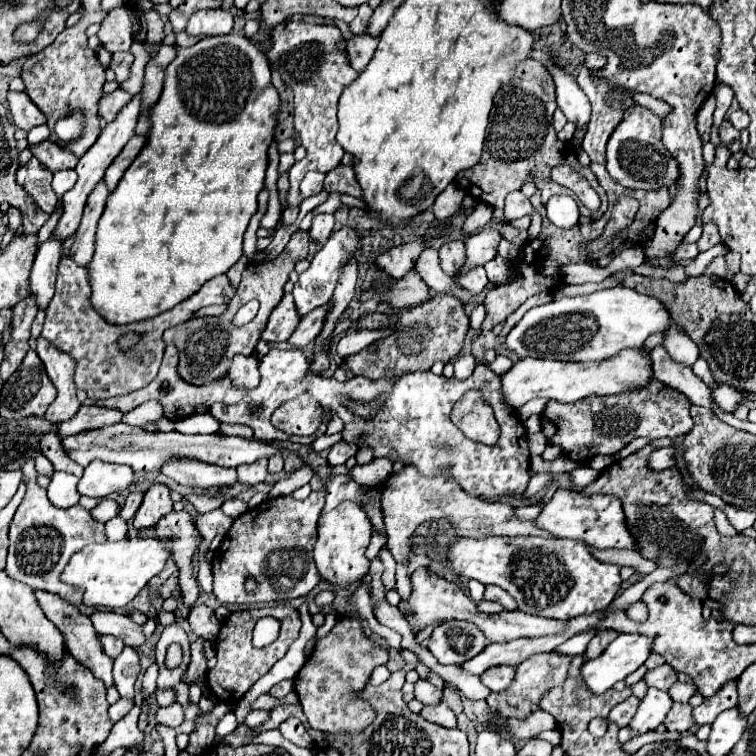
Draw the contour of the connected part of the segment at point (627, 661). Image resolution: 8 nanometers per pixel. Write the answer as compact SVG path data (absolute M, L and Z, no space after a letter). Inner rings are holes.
M618 635L606 651L596 657L588 659L580 669L580 681L588 685L592 693L604 693L614 683L624 681L630 673L634 673L648 655L652 653L652 639L644 635Z

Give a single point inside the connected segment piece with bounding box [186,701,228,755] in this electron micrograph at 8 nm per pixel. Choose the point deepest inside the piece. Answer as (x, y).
(203, 737)

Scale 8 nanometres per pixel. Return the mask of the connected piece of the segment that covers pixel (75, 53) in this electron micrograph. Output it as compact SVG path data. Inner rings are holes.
M94 9L84 11L84 17L78 21L78 25L64 29L52 45L42 49L40 53L28 57L22 65L22 81L24 81L24 91L26 95L36 103L36 107L48 117L48 127L52 131L52 141L60 143L62 147L72 147L78 145L78 139L86 139L86 151L92 147L92 143L100 135L100 121L98 121L98 99L102 93L104 85L104 67L98 63L96 53L88 49L86 41L86 27L96 19ZM72 111L81 111L84 116L85 128L82 137L76 141L60 141L58 135L54 133L54 125L58 119L68 117Z

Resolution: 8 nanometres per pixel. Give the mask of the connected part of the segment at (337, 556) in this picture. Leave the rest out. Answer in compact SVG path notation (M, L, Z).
M340 503L332 511L318 519L318 537L314 545L314 563L322 581L338 587L348 587L352 583L362 583L370 571L370 561L366 559L366 547L372 535L372 523L364 509L356 503Z

